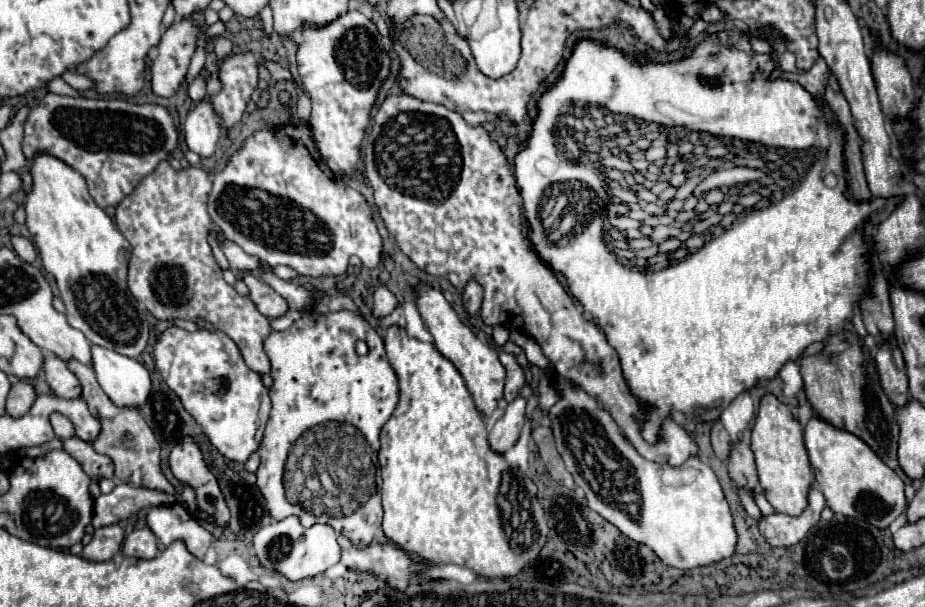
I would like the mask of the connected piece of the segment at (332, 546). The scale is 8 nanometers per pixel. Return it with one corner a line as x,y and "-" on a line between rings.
286,517
282,521
274,521
262,527
254,535
254,551
262,563
262,567
282,573
288,581
300,581
304,577
316,577
324,573
328,567
340,561
340,545
336,541
336,533
328,525
302,527
296,517

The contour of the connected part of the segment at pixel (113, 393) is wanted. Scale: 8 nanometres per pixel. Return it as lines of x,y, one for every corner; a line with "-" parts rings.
92,345
92,361
100,387
118,407
142,409
150,397
152,379
138,359

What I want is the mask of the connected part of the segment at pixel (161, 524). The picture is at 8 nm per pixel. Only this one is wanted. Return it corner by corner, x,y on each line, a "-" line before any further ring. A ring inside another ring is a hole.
162,505
152,507
148,513
148,527
158,537
158,549
164,551
174,541
184,541
188,551
198,559
204,559
212,533
204,529
182,505

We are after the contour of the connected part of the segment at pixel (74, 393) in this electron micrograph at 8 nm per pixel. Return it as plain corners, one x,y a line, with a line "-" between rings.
46,357
42,371
46,375
46,383
50,385
52,393
64,399
74,399
82,393
80,381
76,375
66,367
66,363
58,357

